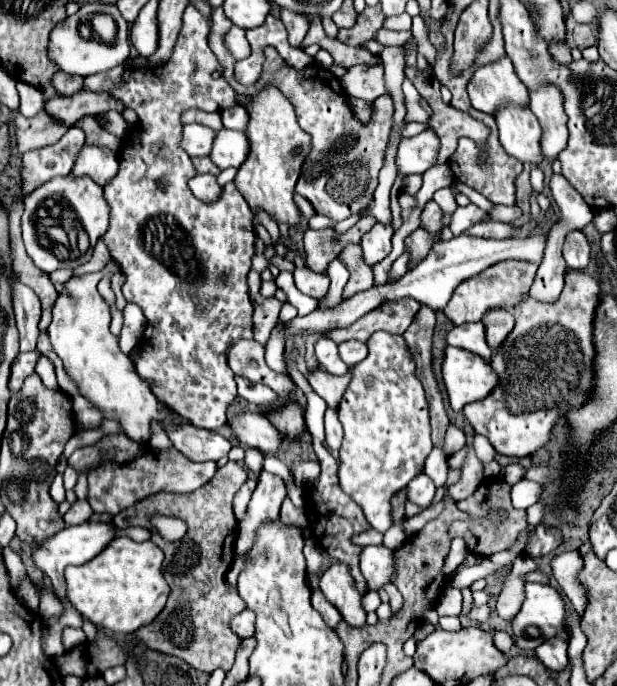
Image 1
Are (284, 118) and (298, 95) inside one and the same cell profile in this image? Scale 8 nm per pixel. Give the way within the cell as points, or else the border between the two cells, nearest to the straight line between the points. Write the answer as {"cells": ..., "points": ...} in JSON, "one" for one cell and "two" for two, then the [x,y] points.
{"cells":"two","points":[[264,84],[276,86],[288,98],[295,108],[300,128],[312,137],[312,151],[302,166],[301,176],[294,188],[295,194]]}

